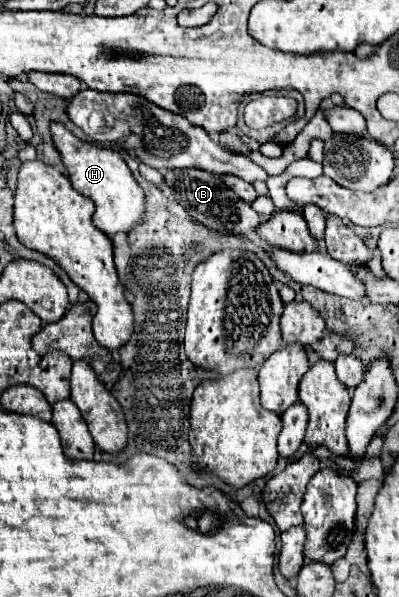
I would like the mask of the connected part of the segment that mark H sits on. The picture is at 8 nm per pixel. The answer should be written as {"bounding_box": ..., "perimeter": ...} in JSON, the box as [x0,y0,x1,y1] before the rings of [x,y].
{"bounding_box":[50,122,144,240],"perimeter":[[[52,122],[50,132],[54,146],[60,152],[62,162],[70,174],[68,178],[72,186],[96,204],[94,226],[98,226],[110,240],[118,232],[128,232],[130,228],[134,228],[144,216],[144,192],[132,178],[132,172],[126,166],[124,158],[114,148],[98,146],[94,142],[84,142],[76,138],[70,130],[64,128],[64,124]]]}

